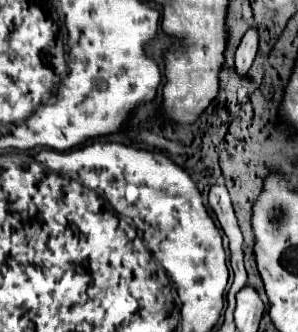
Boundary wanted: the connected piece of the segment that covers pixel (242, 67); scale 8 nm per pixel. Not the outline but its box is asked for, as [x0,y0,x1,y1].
[234,28,258,76]

